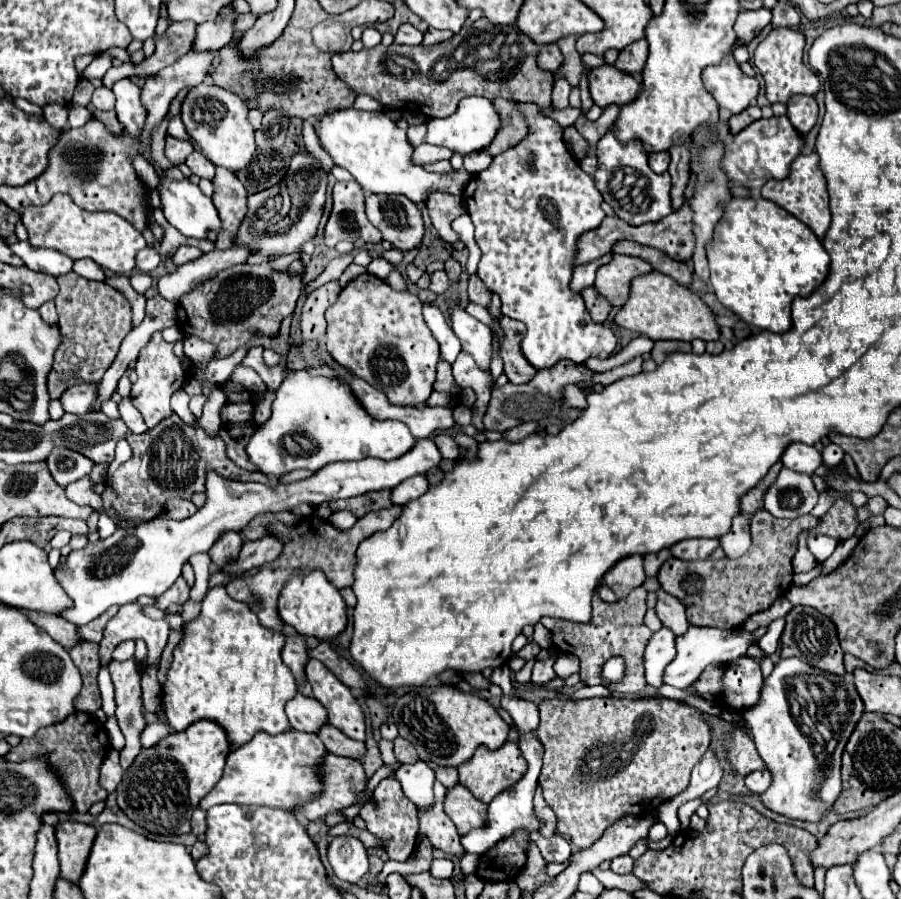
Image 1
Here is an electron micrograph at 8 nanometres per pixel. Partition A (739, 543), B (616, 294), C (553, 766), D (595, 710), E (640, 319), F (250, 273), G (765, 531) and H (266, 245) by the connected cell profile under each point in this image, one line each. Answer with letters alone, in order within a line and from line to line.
A
B
C D
E
F
G
H

